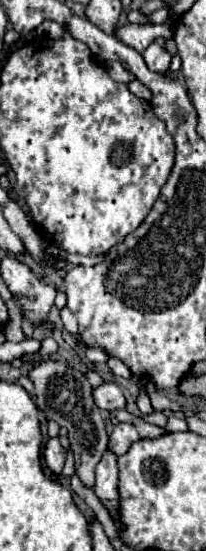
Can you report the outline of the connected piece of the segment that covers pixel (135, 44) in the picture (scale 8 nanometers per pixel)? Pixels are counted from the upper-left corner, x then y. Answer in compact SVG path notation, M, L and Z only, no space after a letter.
M131 23L125 27L117 27L117 37L141 53L155 39L171 39L173 27L169 23L163 23L163 25L155 25L155 23L135 25L135 23Z

